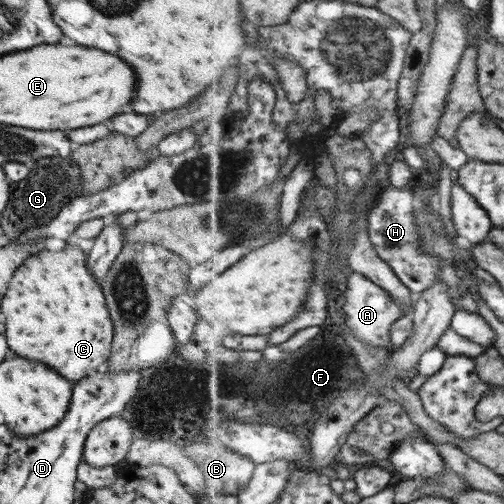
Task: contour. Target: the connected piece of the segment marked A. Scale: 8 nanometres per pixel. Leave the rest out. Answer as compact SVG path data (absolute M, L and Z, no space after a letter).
M353 273L348 278L348 285L345 294L345 304L343 304L343 313L346 320L346 325L350 329L351 335L354 338L359 338L372 347L386 349L390 340L393 323L400 318L408 316L413 311L413 306L410 309L405 309L401 303L397 303L393 299L393 295L381 288L375 282L369 280L365 276L358 273Z

